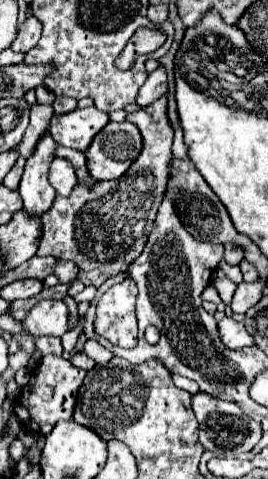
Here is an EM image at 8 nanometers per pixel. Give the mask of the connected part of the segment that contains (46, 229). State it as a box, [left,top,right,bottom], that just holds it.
[38,94,174,288]

